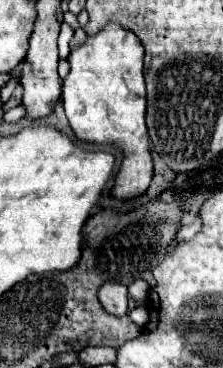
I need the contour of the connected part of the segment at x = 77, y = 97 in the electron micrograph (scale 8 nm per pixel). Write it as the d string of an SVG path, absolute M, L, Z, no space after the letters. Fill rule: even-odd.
M107 24L95 38L69 54L71 70L63 80L63 106L73 134L83 142L109 144L121 150L123 160L111 196L129 200L147 192L153 176L153 160L145 126L145 78L143 78L143 44L139 38L121 28Z

